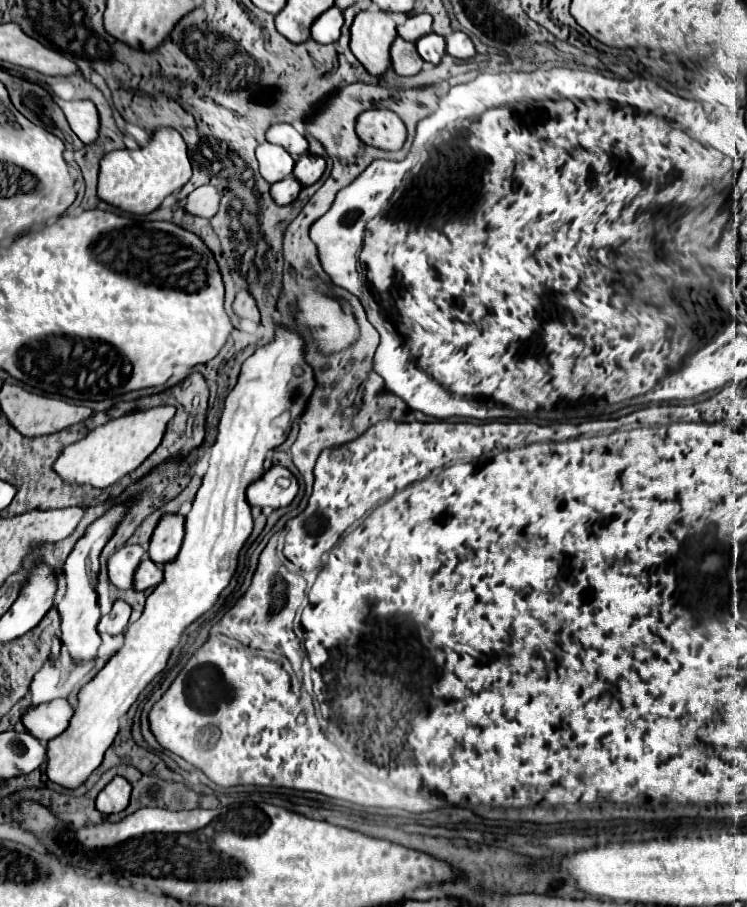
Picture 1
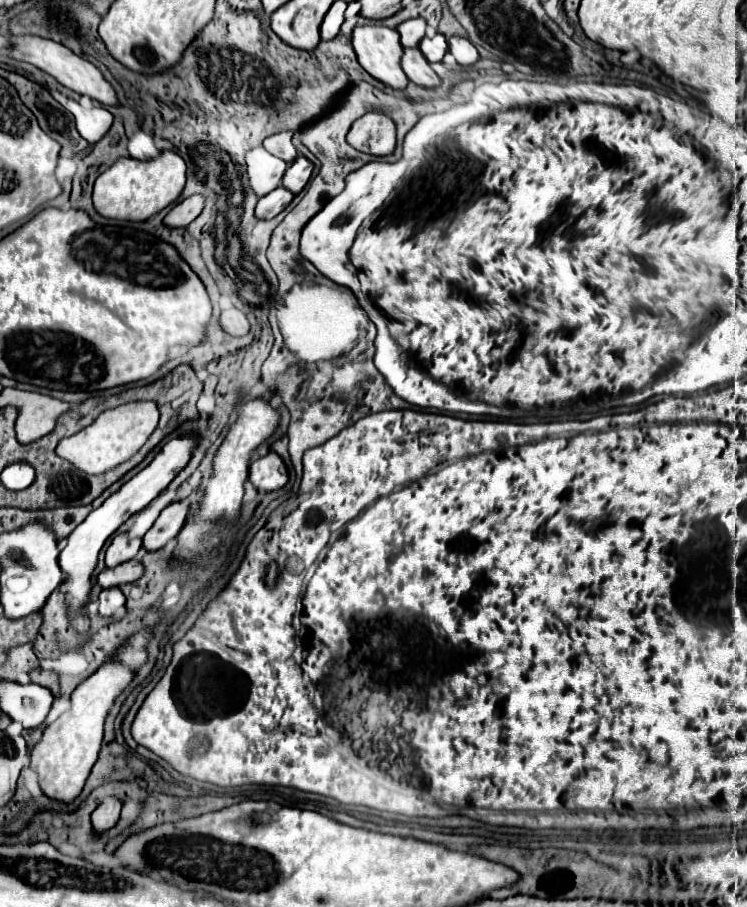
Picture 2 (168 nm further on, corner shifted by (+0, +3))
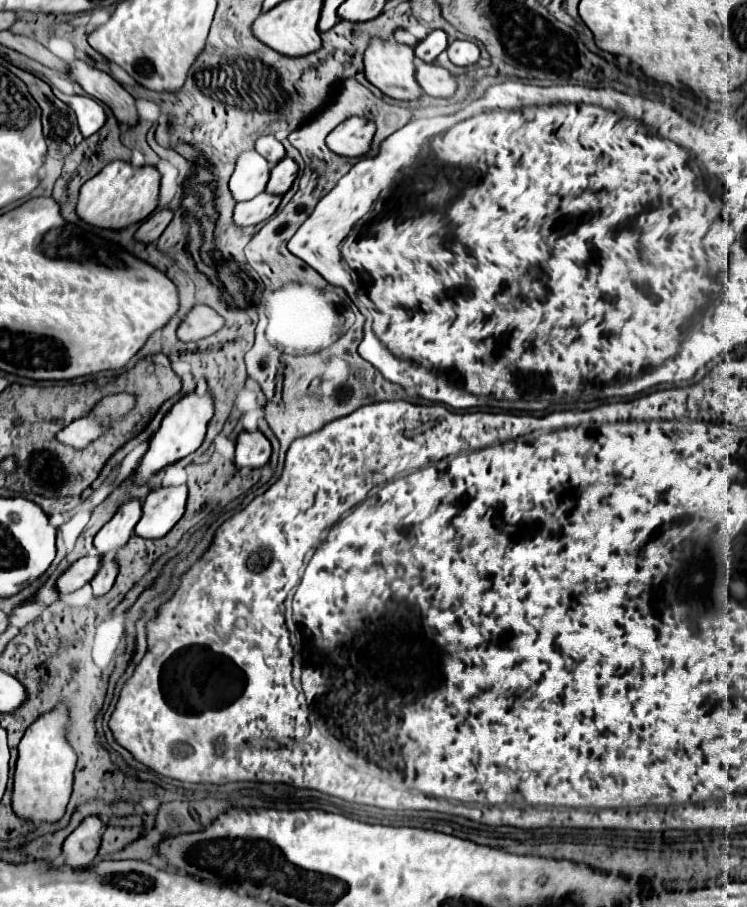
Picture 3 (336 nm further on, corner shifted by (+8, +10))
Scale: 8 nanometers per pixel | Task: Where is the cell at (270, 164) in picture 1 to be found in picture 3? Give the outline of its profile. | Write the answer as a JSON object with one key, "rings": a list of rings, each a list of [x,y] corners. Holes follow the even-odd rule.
{"rings":[[[245,151],[229,181],[229,191],[237,203],[249,201],[265,191],[269,181],[269,163],[257,151]]]}

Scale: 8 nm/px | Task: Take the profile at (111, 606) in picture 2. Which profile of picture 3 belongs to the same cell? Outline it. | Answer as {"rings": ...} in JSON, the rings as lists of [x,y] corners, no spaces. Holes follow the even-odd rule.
{"rings":[[[105,555],[101,559],[101,567],[97,571],[97,577],[91,581],[91,587],[93,587],[93,595],[105,595],[105,591],[109,591],[115,583],[115,577],[117,577],[117,561],[113,559],[113,555]]]}

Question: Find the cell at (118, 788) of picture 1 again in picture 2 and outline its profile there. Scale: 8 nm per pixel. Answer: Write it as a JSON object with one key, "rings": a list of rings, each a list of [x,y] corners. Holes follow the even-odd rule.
{"rings":[[[105,798],[105,802],[101,802],[95,812],[91,814],[91,820],[93,820],[93,828],[97,832],[103,832],[111,826],[117,824],[119,820],[119,812],[121,812],[121,806],[123,802],[119,798]]]}

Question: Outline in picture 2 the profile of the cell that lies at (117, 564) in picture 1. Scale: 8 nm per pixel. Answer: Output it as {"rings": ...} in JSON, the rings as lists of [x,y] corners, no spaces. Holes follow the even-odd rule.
{"rings":[[[117,534],[113,540],[111,540],[111,546],[107,548],[107,556],[105,556],[105,562],[107,562],[107,568],[113,568],[113,566],[119,566],[121,562],[127,562],[129,558],[135,558],[139,548],[141,548],[141,540],[139,538],[127,538],[127,534]]]}

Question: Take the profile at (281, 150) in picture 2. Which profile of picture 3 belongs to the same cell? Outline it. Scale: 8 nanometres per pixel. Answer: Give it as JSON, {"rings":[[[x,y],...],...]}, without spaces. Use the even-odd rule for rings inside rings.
{"rings":[[[265,135],[265,137],[259,137],[257,143],[255,143],[255,151],[259,155],[263,155],[265,159],[269,159],[269,165],[277,165],[283,157],[285,157],[285,149],[283,145],[273,137],[273,135]]]}

